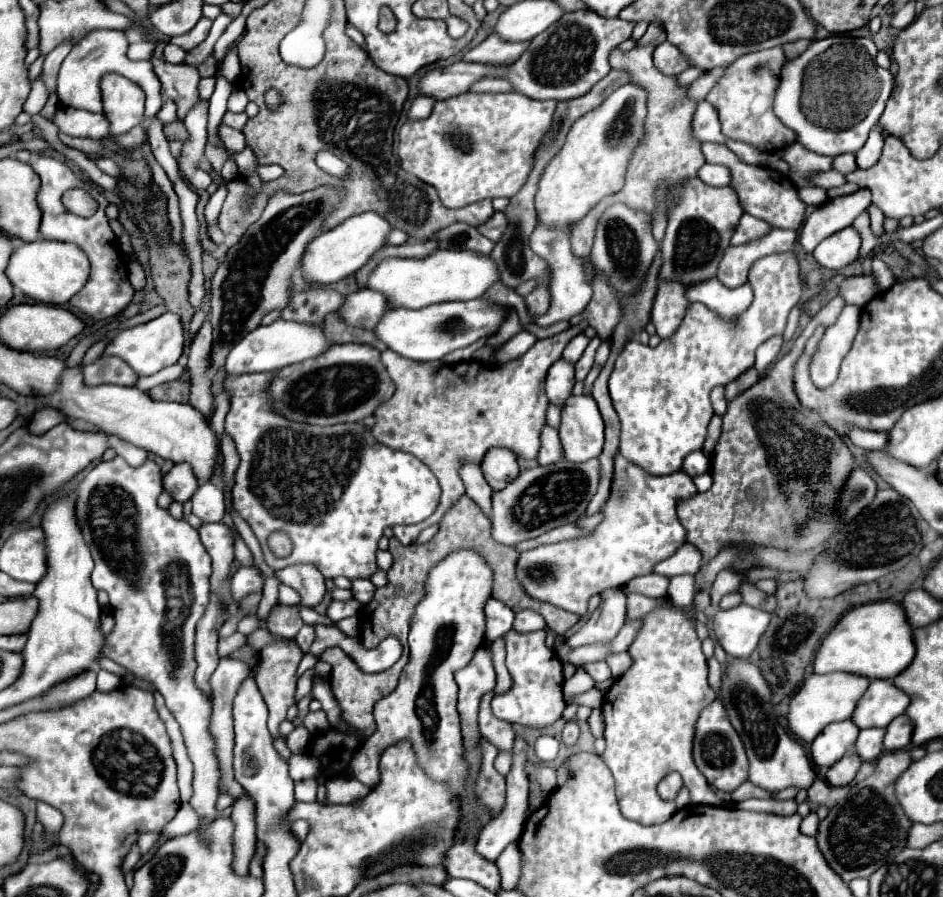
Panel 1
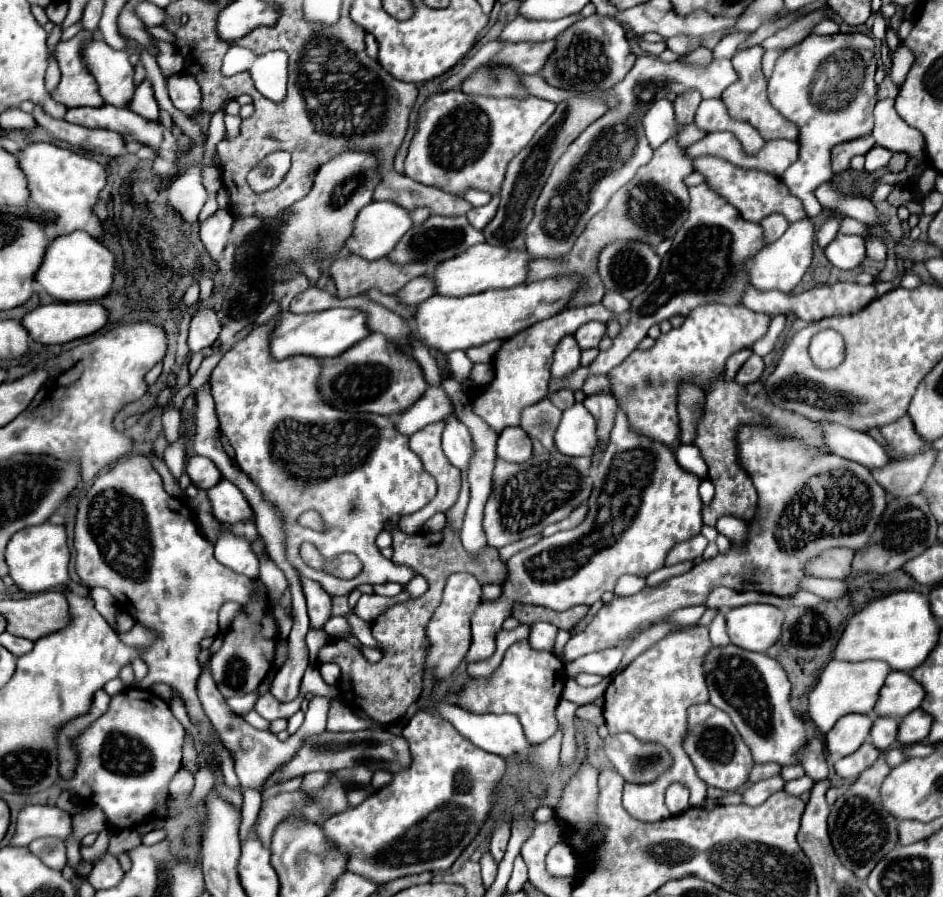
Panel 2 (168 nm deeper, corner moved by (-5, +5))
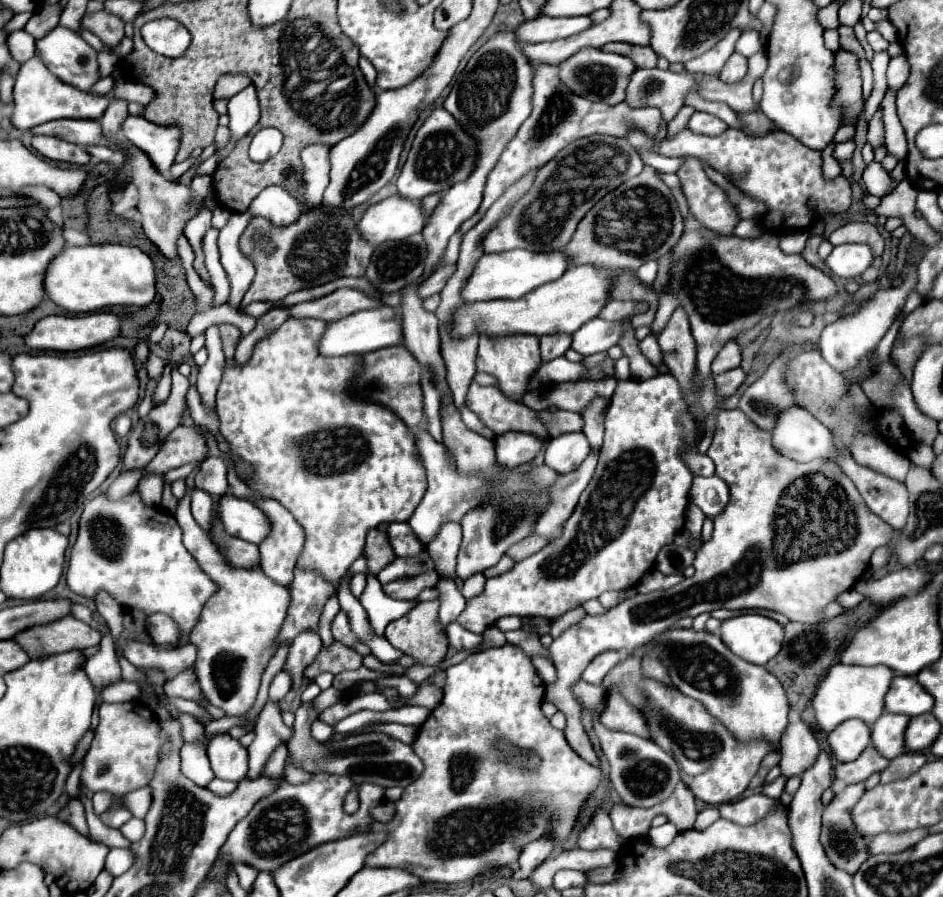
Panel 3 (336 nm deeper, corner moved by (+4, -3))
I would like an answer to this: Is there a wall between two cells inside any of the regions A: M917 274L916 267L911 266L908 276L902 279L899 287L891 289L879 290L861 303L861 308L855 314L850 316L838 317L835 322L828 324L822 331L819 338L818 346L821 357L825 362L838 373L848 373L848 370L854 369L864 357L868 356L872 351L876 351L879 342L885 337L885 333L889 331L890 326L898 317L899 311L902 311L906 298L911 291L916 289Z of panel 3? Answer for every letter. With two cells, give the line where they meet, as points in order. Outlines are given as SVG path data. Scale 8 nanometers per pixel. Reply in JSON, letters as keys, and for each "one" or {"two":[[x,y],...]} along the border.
{"A":"one"}

